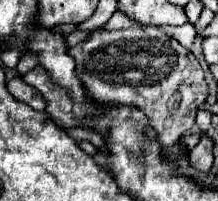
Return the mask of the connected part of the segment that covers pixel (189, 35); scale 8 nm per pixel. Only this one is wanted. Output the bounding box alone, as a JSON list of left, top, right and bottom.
[160,23,199,49]

